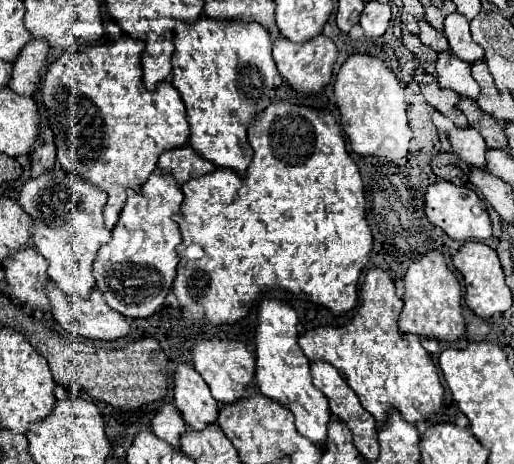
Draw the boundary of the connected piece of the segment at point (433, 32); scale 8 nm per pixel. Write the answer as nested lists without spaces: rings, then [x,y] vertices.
[[[420,19],[418,25],[420,25],[420,35],[418,35],[418,37],[420,37],[420,41],[422,41],[424,45],[432,47],[436,53],[440,53],[440,51],[450,51],[448,41],[446,41],[446,37],[444,37],[442,31],[434,29],[434,27],[428,25],[424,19]]]

